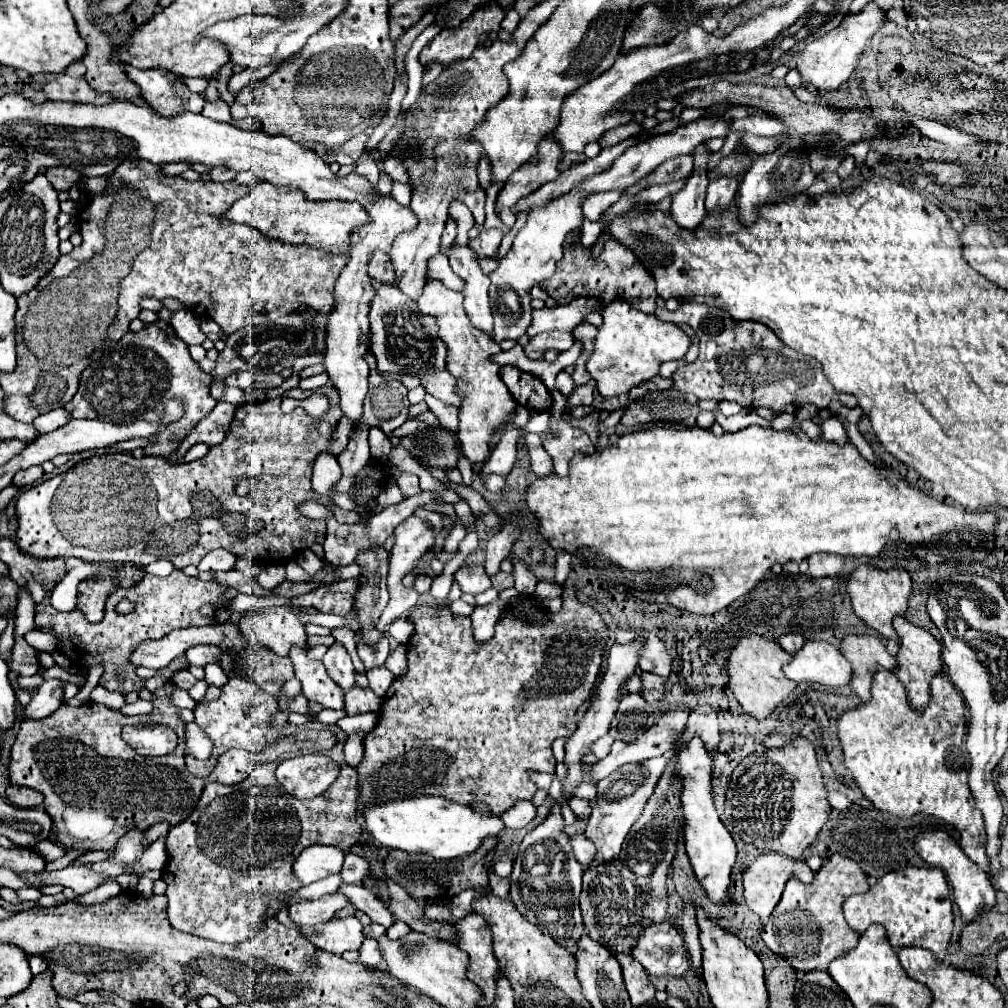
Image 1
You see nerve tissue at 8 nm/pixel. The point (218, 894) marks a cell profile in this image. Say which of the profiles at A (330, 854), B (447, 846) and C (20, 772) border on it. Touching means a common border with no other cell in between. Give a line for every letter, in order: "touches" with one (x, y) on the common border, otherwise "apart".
A: touches (306, 849)
B: touches (361, 821)
C: touches (193, 809)

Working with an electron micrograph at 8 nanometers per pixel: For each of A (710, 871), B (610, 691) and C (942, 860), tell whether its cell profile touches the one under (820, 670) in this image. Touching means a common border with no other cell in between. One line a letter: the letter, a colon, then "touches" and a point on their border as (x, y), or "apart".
A: apart
B: apart
C: apart

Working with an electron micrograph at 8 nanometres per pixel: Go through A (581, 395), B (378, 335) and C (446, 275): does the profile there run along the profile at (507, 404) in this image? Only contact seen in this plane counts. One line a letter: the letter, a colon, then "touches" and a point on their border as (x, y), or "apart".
A: apart
B: touches (435, 324)
C: touches (444, 284)

